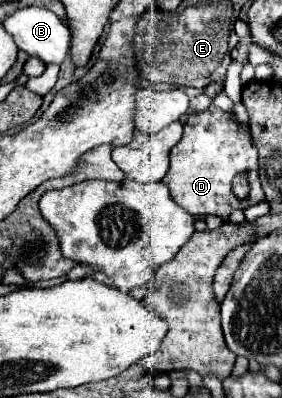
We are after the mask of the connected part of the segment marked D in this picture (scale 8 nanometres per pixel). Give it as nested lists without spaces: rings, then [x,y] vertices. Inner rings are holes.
[[[211,107],[195,117],[189,117],[183,129],[181,141],[171,149],[171,165],[163,183],[169,187],[171,197],[191,215],[209,215],[215,213],[223,219],[229,219],[233,209],[241,209],[239,201],[251,201],[249,205],[265,199],[259,173],[257,173],[257,151],[251,145],[249,133],[239,129],[235,115],[225,113],[217,107]],[[245,173],[249,183],[249,195],[237,199],[233,195],[233,175]]]

